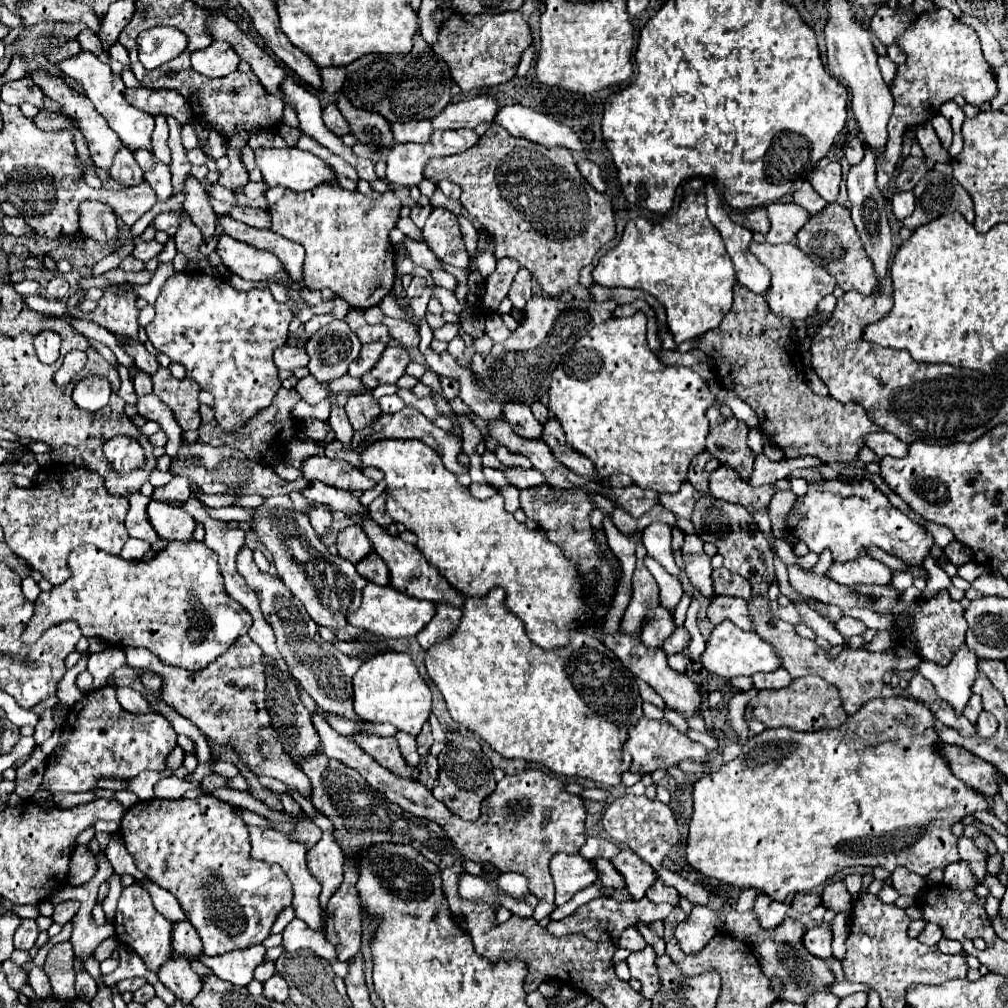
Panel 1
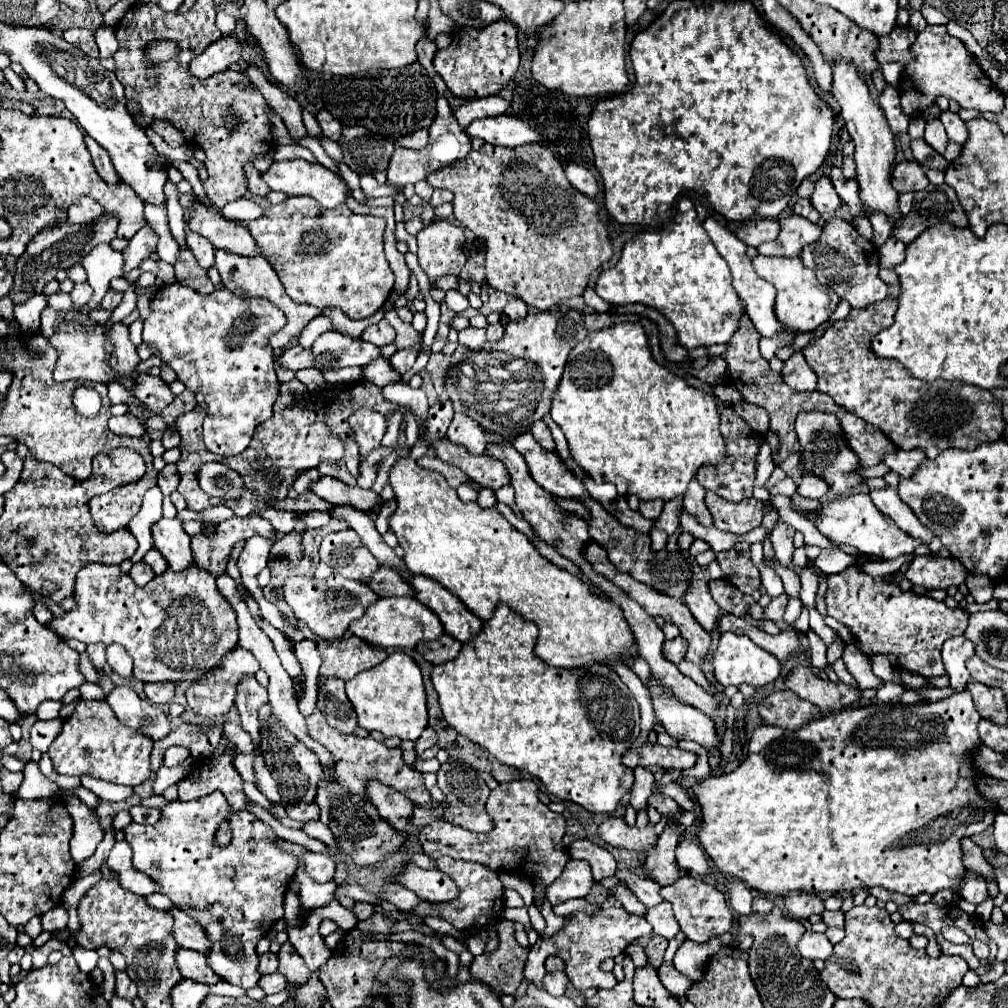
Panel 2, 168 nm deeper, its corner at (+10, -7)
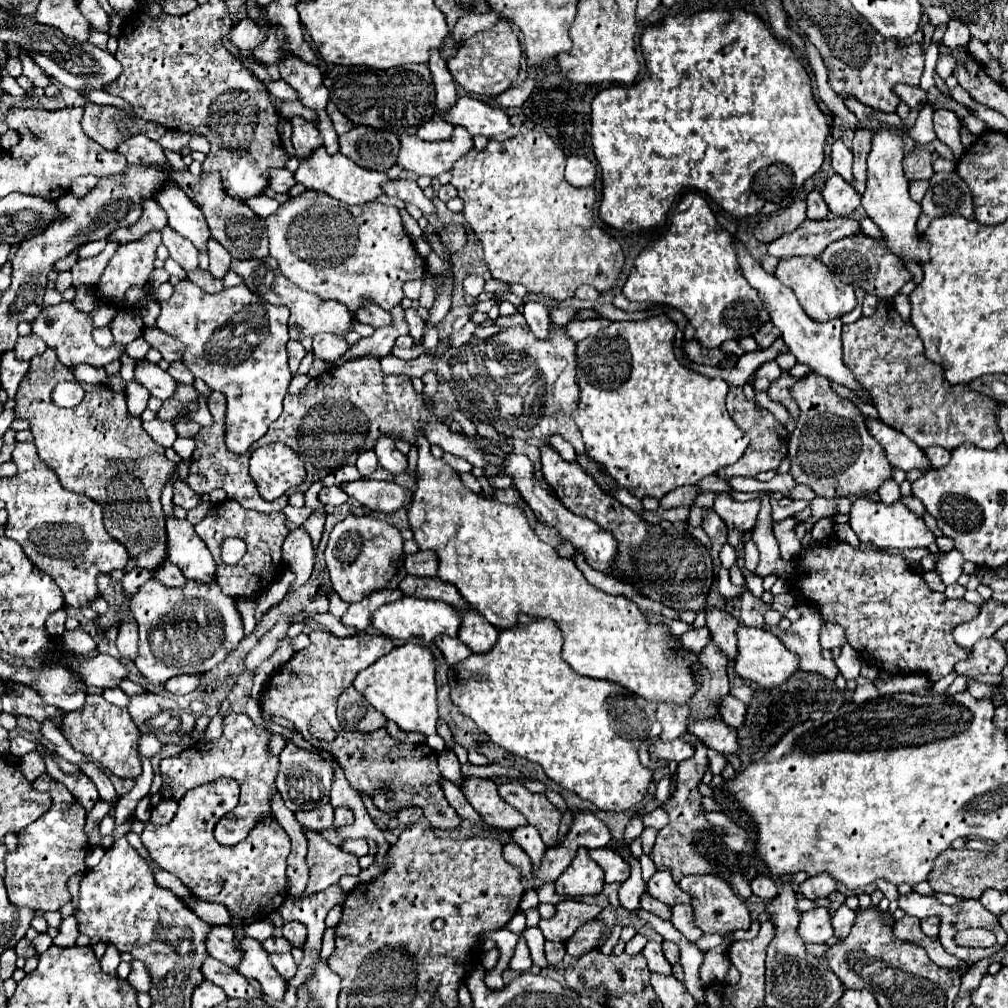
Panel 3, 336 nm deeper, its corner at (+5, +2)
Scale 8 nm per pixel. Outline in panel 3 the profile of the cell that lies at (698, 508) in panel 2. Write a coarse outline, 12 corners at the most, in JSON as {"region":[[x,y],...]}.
{"region":[[707,511],[703,529],[711,549],[719,553],[727,543],[727,527],[715,511]]}

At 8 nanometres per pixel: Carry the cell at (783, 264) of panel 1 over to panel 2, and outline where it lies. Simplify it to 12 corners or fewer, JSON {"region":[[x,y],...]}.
{"region":[[760,256],[776,288],[776,318],[814,330],[840,302],[800,258]]}

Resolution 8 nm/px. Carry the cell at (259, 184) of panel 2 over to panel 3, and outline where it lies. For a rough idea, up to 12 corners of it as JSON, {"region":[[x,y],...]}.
{"region":[[271,169],[269,189],[289,193],[295,177],[289,169]]}

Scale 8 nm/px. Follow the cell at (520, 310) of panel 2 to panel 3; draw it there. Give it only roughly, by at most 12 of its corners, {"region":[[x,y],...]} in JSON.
{"region":[[527,301],[523,315],[539,339],[549,337],[549,311]]}

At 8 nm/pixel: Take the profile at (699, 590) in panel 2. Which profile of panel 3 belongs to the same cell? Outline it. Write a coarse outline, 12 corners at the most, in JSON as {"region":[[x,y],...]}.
{"region":[[721,609],[707,611],[713,643],[733,661],[739,621]]}

